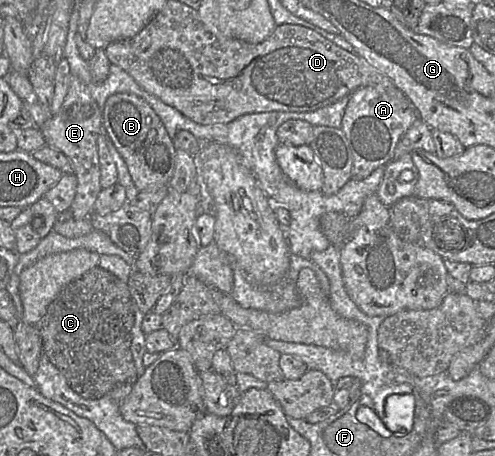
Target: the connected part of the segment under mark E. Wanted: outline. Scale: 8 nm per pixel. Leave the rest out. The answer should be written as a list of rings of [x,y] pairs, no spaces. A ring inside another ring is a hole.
[[[72,75],[64,102],[55,114],[52,114],[41,127],[46,145],[64,153],[73,167],[78,185],[69,214],[74,220],[81,220],[94,213],[96,200],[102,190],[100,184],[100,163],[98,155],[98,137],[103,132],[102,112],[91,96],[87,85]]]

